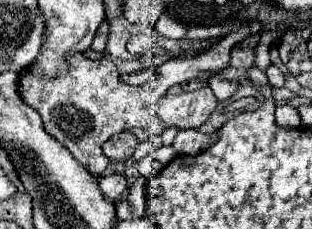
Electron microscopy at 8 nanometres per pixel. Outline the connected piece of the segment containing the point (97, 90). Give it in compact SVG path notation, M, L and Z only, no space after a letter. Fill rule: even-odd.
M249 26L241 27L226 35L210 51L194 57L170 59L158 67L158 81L138 87L122 83L112 61L90 61L82 57L82 53L76 53L74 57L70 57L70 71L64 77L42 81L42 77L34 77L28 73L26 77L22 77L18 89L22 99L40 113L46 133L60 145L64 145L92 177L102 177L102 173L110 167L110 159L102 153L102 145L112 135L126 129L146 129L150 117L158 115L160 97L166 95L172 85L196 77L198 71L222 71L230 61L230 49L250 35Z

